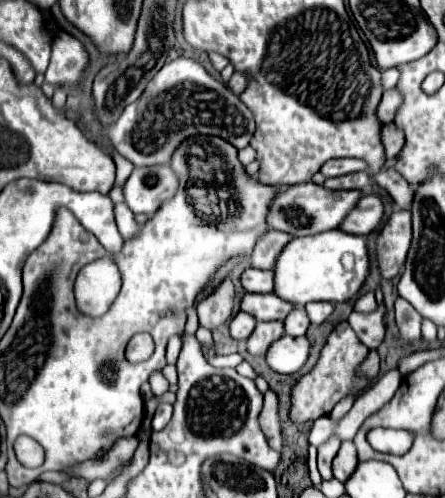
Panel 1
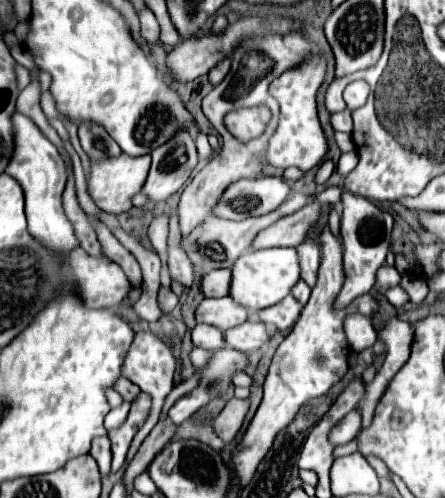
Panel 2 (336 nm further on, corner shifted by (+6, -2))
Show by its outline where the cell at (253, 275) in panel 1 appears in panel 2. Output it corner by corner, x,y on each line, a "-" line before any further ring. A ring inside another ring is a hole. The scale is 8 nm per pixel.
211,270
207,272
201,282
199,290
203,292
205,298
221,298
229,294
229,282
231,282
231,270

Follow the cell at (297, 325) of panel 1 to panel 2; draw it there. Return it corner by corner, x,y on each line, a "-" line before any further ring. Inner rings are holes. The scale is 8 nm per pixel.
299,280
295,286
293,286
293,290
291,290
291,294
301,302
301,304
307,304
307,300
309,300
309,294
311,294
311,288
305,284
305,280

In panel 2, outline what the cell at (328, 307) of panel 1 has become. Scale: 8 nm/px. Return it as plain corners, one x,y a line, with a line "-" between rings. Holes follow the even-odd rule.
313,238
305,240
305,244
299,244
295,246
297,248
297,256
299,256
299,264
301,264
301,278
313,286
315,284
315,278
317,278
317,268
319,268
319,260
321,260
321,254
319,254
319,246
315,244

